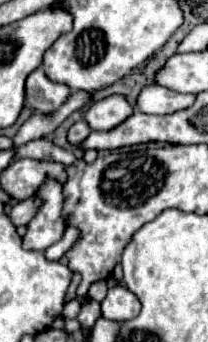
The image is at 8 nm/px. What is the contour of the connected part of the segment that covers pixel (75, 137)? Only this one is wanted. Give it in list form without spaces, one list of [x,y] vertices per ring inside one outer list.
[[[79,120],[73,124],[67,132],[67,140],[73,145],[79,145],[89,134],[89,126],[85,120]]]

